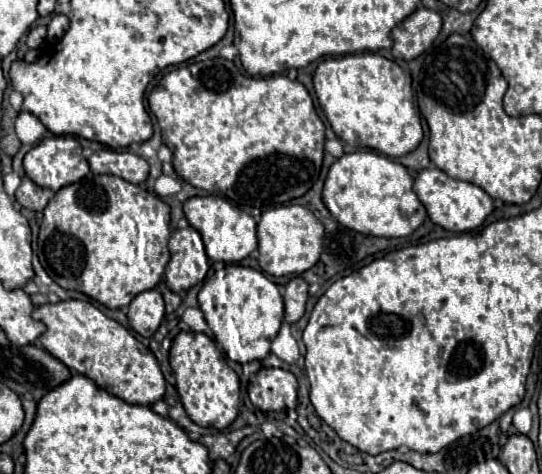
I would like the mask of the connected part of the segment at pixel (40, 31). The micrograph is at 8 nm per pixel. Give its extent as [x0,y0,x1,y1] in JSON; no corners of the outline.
[27,25,47,49]

